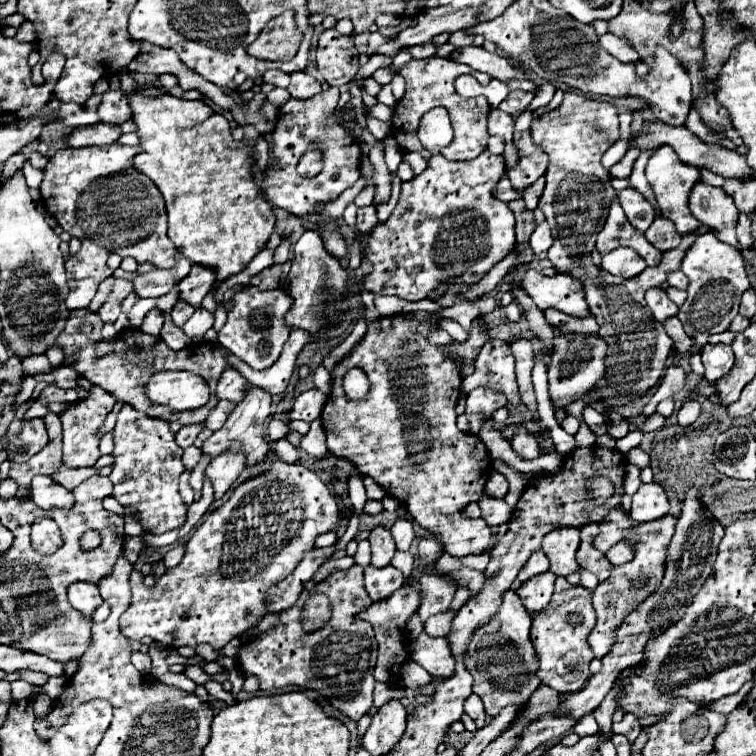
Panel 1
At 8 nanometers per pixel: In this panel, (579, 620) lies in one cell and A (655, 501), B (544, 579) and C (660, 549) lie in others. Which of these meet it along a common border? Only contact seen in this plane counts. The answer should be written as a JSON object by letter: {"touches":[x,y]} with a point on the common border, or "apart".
{"A":"apart","B":{"touches":[550,598]},"C":{"touches":[593,626]}}

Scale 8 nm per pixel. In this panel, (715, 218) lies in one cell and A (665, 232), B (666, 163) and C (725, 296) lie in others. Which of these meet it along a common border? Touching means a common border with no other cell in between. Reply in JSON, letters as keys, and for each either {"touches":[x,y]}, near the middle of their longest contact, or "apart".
{"A":"apart","B":{"touches":[689,206]},"C":{"touches":[720,239]}}

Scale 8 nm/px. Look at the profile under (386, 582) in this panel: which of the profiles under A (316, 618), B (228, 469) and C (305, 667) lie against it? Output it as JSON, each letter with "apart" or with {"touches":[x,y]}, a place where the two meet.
{"A":"apart","B":"apart","C":{"touches":[364,586]}}

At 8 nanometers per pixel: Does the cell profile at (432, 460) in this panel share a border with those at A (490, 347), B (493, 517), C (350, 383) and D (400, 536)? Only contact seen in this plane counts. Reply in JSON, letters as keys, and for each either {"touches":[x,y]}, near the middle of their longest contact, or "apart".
{"A":{"touches":[481,348]},"B":{"touches":[487,523]},"C":{"touches":[367,379]},"D":{"touches":[408,513]}}

